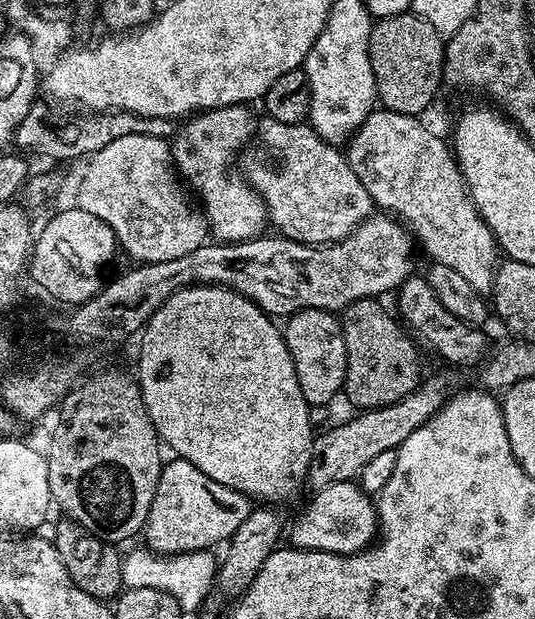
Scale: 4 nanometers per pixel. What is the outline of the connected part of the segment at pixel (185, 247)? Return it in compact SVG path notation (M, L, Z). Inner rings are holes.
M127 134L118 137L98 153L89 156L87 163L76 189L75 206L110 225L119 248L123 252L125 250L135 262L146 264L176 260L208 241L208 219L201 206L191 205L189 192L181 183L172 159L171 144L163 136Z

